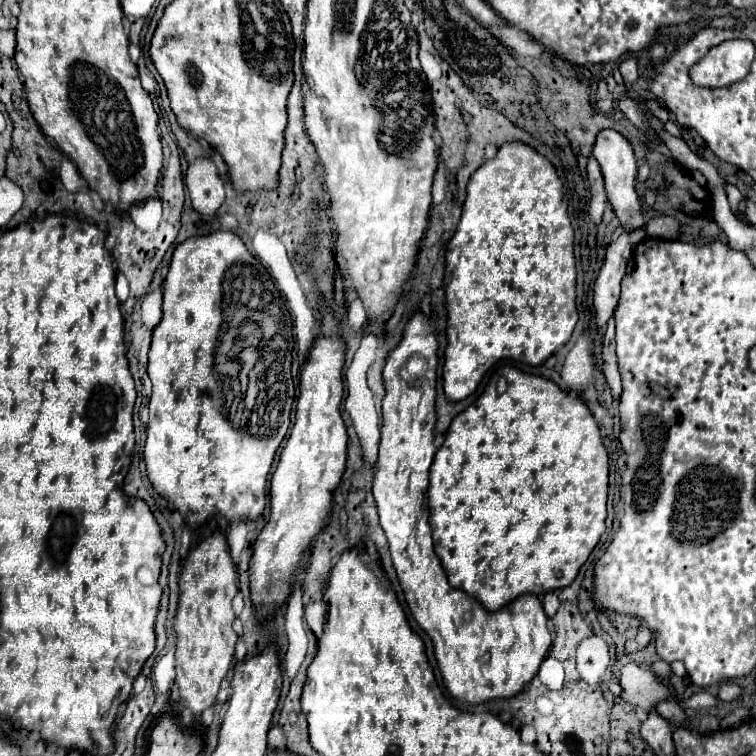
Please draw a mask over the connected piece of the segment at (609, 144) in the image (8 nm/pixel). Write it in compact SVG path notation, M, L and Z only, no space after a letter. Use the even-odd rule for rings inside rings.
M606 128L606 130L598 132L592 154L596 156L596 160L598 160L600 168L602 168L608 202L612 204L616 216L620 218L622 228L630 232L630 230L634 230L638 226L644 226L644 220L642 220L642 214L640 214L640 200L638 200L638 194L636 194L636 188L634 188L636 186L638 164L636 164L636 154L634 154L632 144L620 132Z

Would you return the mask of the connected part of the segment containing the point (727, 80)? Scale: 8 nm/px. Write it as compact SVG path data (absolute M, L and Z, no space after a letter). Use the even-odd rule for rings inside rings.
M726 40L710 48L710 52L690 68L690 78L696 86L724 88L746 78L752 60L754 60L752 42Z

